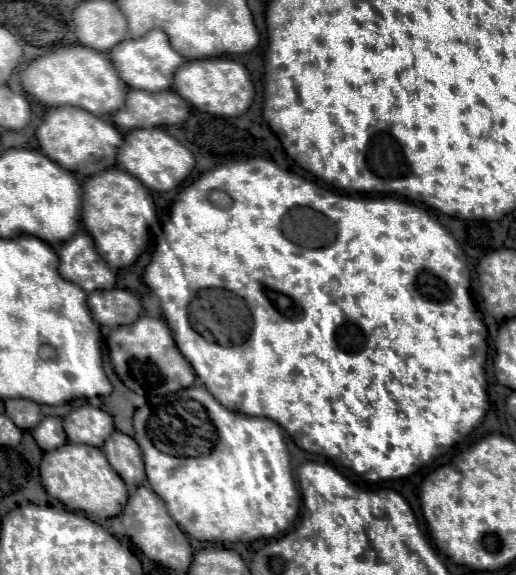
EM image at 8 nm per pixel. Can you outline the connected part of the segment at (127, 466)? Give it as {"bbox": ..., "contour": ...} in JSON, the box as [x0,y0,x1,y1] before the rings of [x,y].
{"bbox":[103,430,145,488],"contour":[[[115,430],[107,438],[107,442],[103,446],[103,452],[105,452],[109,464],[115,468],[115,472],[119,472],[119,476],[123,480],[127,480],[125,484],[129,488],[137,488],[139,484],[145,484],[141,448],[131,436]]]}

